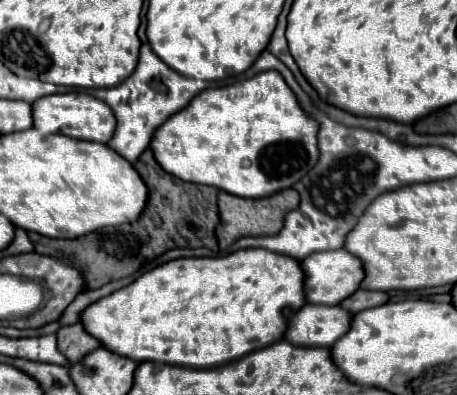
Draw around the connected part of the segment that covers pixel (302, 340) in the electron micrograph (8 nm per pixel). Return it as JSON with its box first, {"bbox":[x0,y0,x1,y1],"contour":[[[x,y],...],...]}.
{"bbox":[284,305,354,347],"contour":[[[306,305],[290,319],[284,339],[304,347],[332,347],[352,323],[354,313],[334,305]]]}

